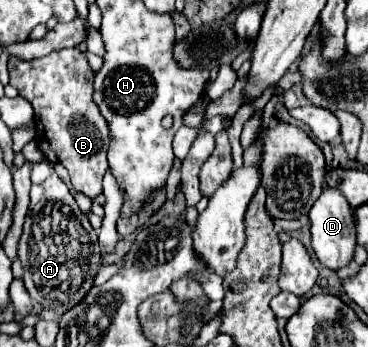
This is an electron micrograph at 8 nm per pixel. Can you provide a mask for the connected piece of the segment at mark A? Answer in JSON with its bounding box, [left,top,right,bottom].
[18,172,102,318]

